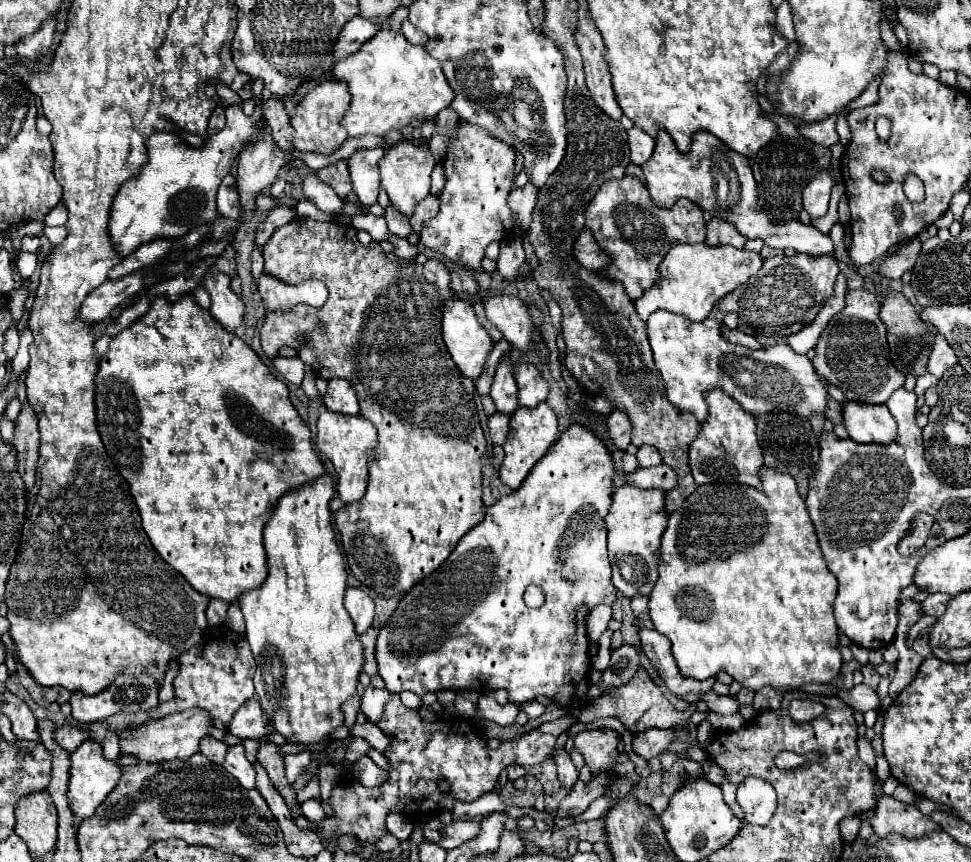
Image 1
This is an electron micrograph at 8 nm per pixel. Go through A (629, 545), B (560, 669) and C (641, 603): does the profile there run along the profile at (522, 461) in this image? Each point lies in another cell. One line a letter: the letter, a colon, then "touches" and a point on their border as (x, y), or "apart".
A: apart
B: touches (537, 462)
C: apart

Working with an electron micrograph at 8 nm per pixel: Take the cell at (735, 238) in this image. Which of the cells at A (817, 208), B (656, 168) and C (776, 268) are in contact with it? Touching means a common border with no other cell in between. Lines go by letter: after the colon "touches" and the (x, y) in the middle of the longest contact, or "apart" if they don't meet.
A: apart
B: touches (731, 224)
C: apart

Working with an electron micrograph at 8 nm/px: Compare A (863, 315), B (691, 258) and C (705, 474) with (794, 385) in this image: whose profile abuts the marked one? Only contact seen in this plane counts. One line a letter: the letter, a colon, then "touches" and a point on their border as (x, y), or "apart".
A: touches (813, 367)
B: touches (677, 314)
C: touches (725, 394)

